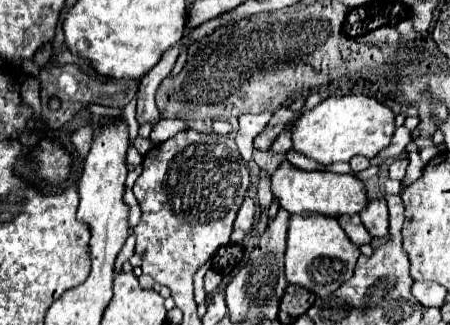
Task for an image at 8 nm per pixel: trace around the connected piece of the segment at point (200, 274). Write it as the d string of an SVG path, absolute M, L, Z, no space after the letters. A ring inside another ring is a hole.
M208 261L194 275L194 299L197 305L206 303L207 294L204 289L204 275L210 267L211 261Z

